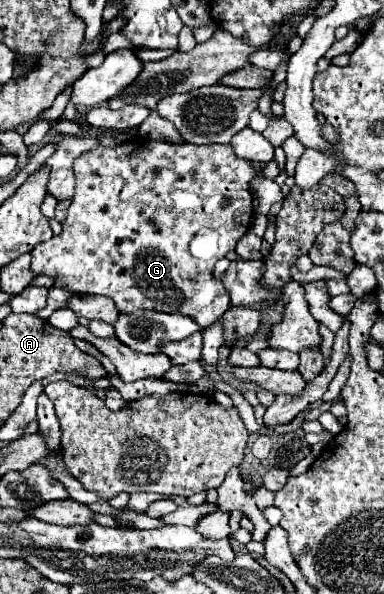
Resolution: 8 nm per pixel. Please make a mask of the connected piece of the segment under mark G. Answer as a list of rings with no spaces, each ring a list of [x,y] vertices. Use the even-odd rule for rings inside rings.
[[[133,140],[127,144],[121,144],[117,148],[93,148],[85,154],[81,154],[75,162],[75,198],[67,210],[67,220],[63,222],[63,232],[43,244],[37,244],[31,252],[33,262],[31,270],[35,274],[47,274],[55,280],[55,286],[67,288],[73,294],[101,294],[115,302],[117,310],[121,312],[133,312],[139,308],[145,310],[159,310],[159,312],[177,312],[193,318],[201,330],[207,330],[211,324],[215,324],[221,314],[229,308],[229,294],[223,288],[221,280],[213,276],[213,266],[219,258],[223,258],[227,252],[235,250],[235,244],[241,236],[247,234],[253,218],[253,196],[249,194],[249,182],[253,180],[255,168],[249,160],[237,158],[231,144],[209,144],[209,146],[197,146],[197,144],[171,144],[171,142],[159,142],[159,140]]]

